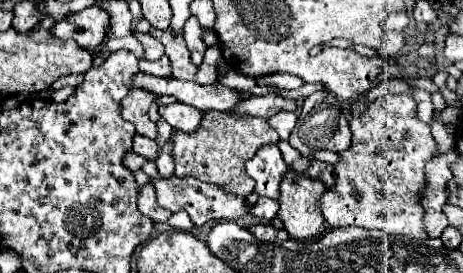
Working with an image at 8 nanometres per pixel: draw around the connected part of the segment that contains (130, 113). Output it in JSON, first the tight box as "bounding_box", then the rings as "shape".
{"bounding_box":[122,90,158,140],"shape":[[[134,90],[130,92],[130,96],[126,96],[122,100],[122,116],[126,120],[130,120],[134,126],[136,126],[136,134],[142,134],[142,136],[148,136],[152,140],[158,138],[158,128],[156,128],[156,122],[152,122],[148,118],[148,108],[150,104],[156,100],[156,94],[152,92],[146,92],[146,90]]]}

